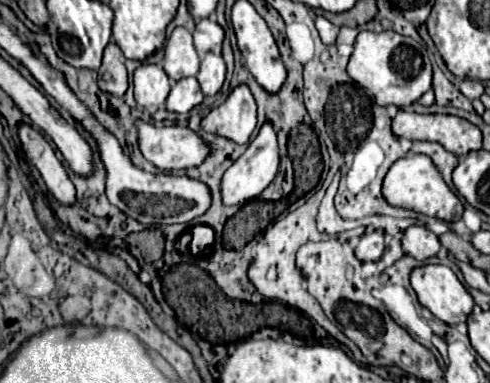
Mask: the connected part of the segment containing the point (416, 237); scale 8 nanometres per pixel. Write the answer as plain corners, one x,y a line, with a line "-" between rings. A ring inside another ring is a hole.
409,226
401,238
401,246
405,250
405,254
417,258
417,260
427,260
431,256
435,256
441,248
439,238
425,226

